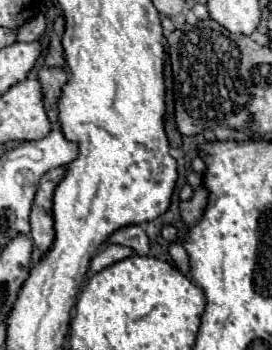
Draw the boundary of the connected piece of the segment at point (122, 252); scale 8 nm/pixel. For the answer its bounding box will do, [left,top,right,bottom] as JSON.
[90,244,134,274]

